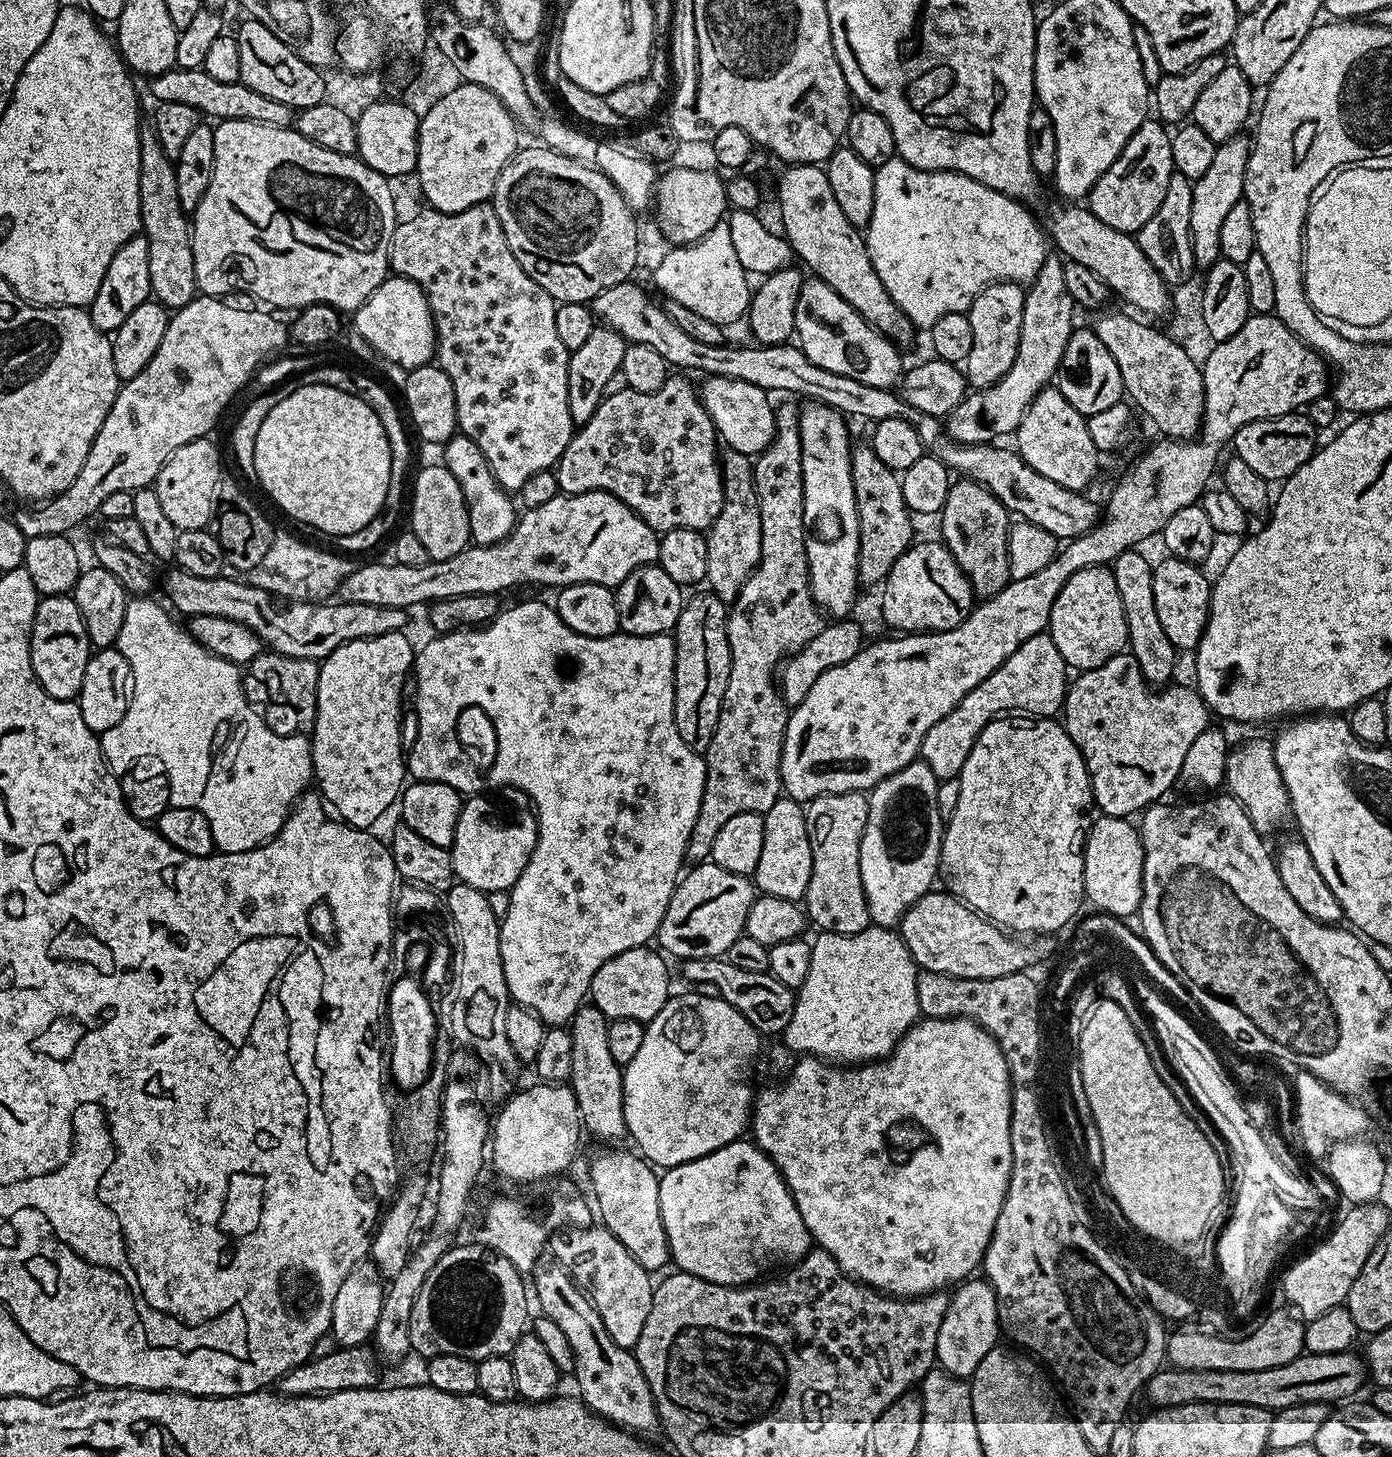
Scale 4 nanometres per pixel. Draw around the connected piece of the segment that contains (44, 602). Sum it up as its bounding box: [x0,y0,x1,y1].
[30,595,90,700]

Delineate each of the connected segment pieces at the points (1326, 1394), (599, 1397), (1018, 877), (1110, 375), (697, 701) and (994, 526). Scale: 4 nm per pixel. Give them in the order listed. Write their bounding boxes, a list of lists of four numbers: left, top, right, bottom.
[[1143,1351,1366,1410],[534,1264,660,1437],[939,714,1094,934],[1054,327,1125,417],[674,594,730,753],[938,478,1010,598]]

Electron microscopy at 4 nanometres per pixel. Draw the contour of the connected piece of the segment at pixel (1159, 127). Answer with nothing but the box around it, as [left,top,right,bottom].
[1086,118,1174,234]

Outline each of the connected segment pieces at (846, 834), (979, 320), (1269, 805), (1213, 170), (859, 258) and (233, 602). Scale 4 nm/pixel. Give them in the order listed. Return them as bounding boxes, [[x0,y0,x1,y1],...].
[[802,792,870,934],[966,280,1025,389],[1224,740,1290,834],[1190,134,1252,270],[780,164,914,346],[162,568,409,662]]

